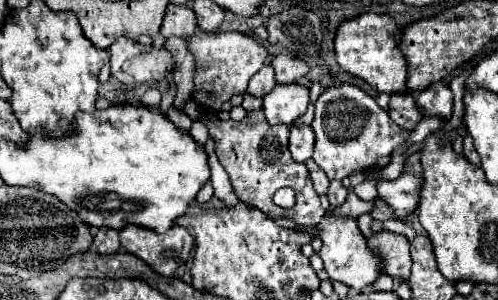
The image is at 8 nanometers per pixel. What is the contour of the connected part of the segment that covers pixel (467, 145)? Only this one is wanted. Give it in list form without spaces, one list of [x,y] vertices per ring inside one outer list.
[[[470,135],[464,137],[464,157],[466,157],[470,163],[474,163],[474,165],[480,163],[480,157],[478,157],[478,153],[476,153],[476,149],[474,149],[474,143],[472,143],[472,137],[470,137]]]

